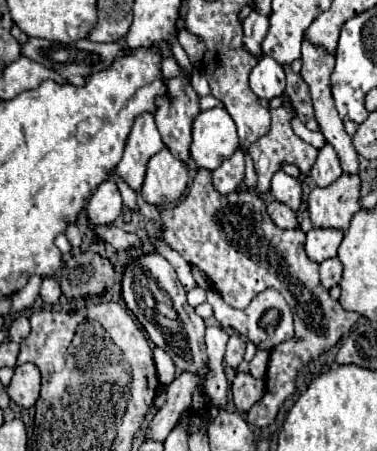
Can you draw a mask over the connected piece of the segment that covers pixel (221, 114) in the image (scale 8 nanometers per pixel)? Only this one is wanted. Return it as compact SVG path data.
M215 107L201 111L193 121L191 159L197 167L217 169L223 159L231 157L239 149L237 127L227 109Z

